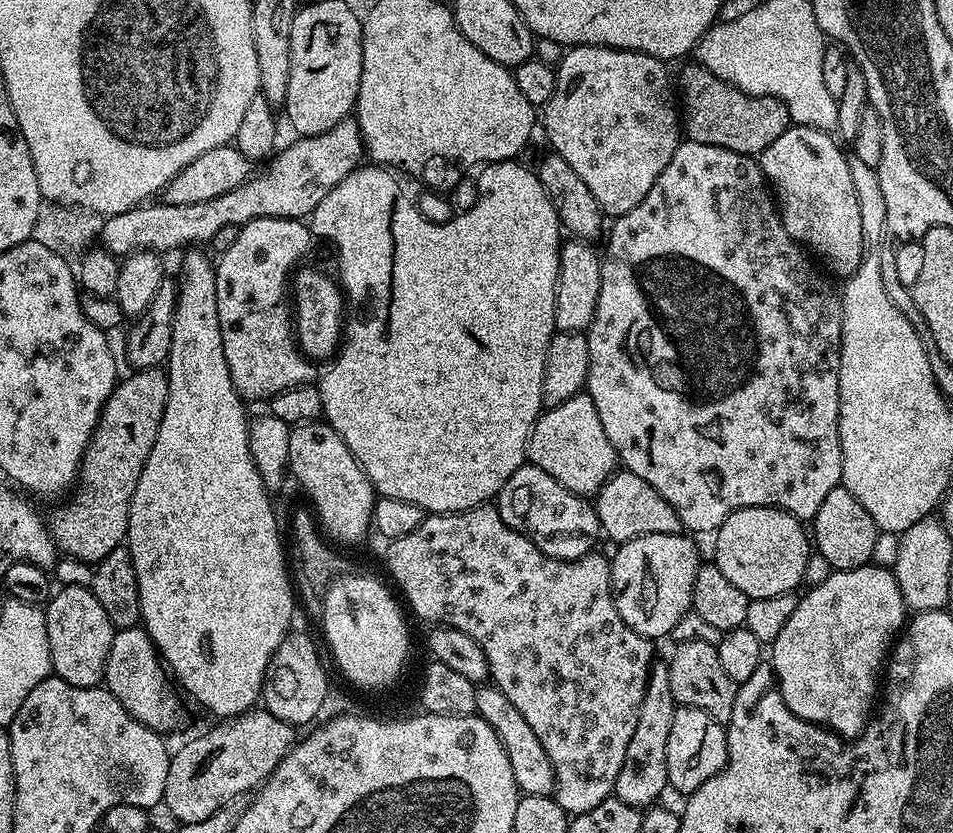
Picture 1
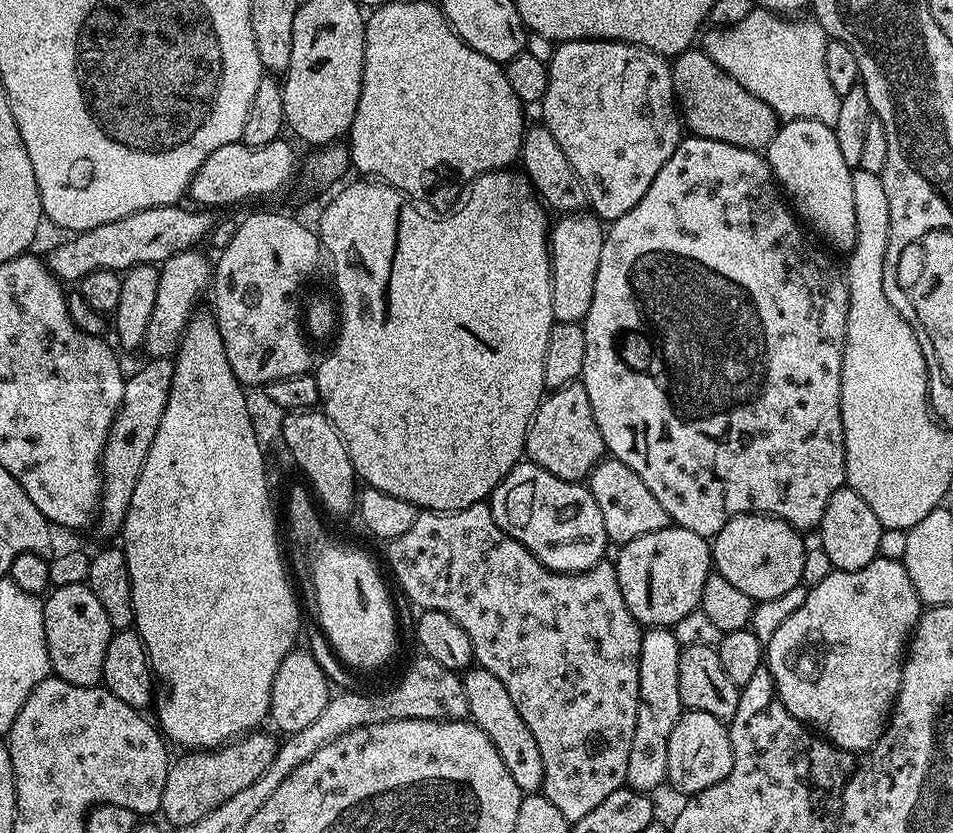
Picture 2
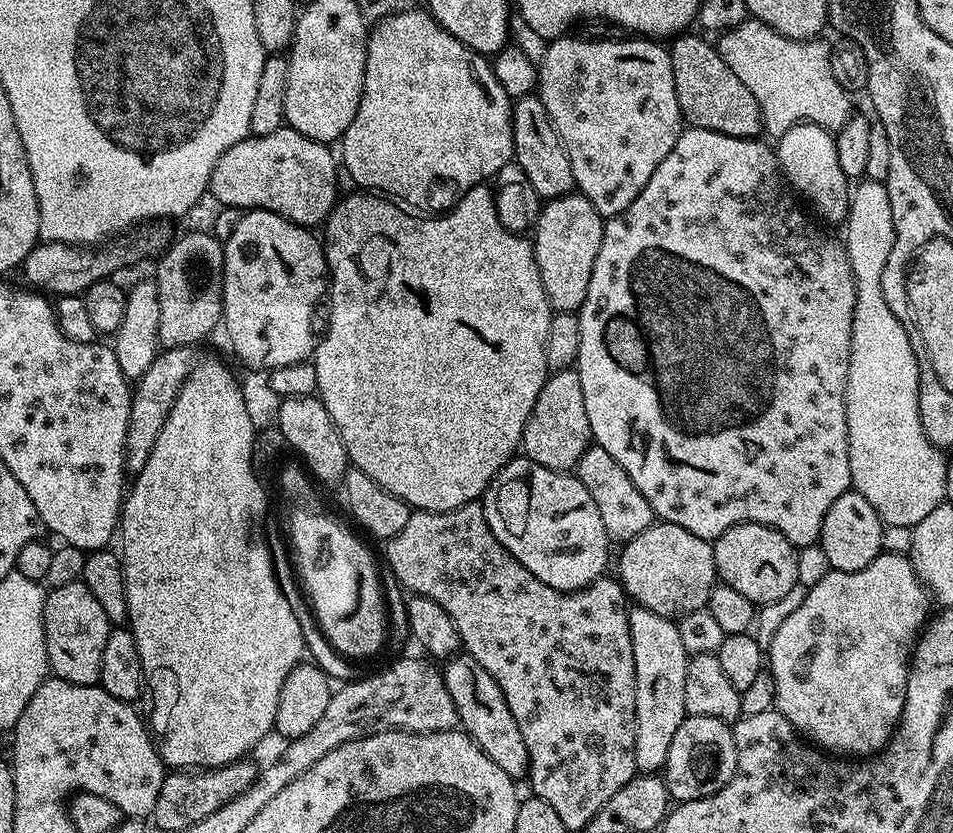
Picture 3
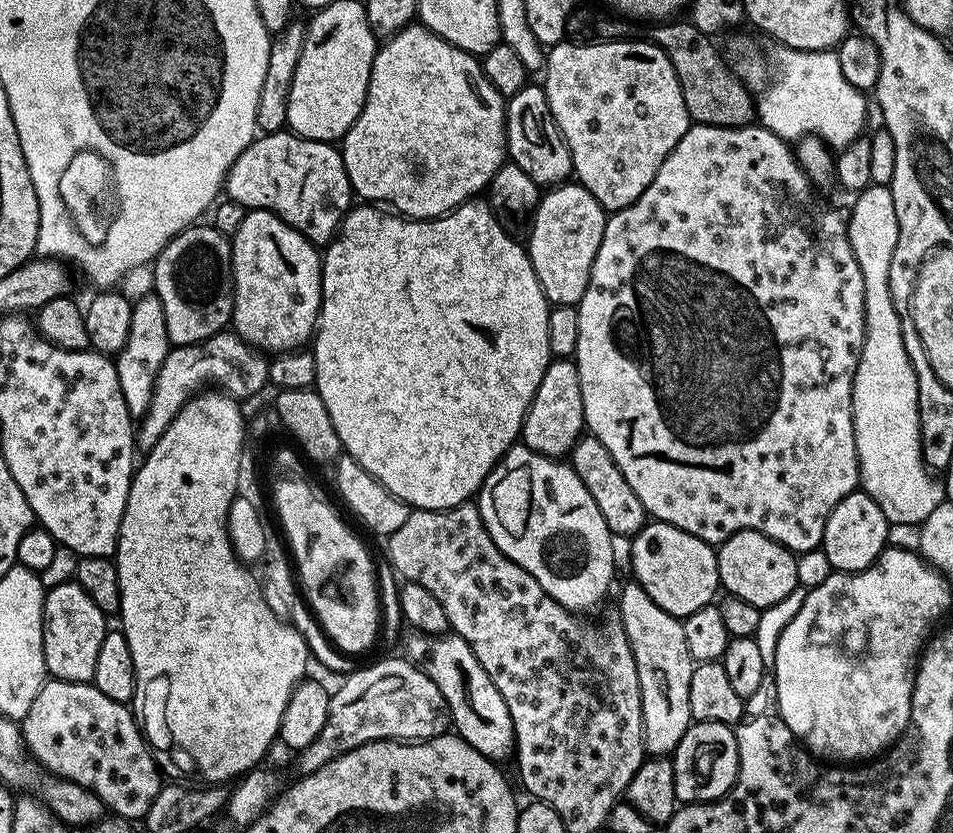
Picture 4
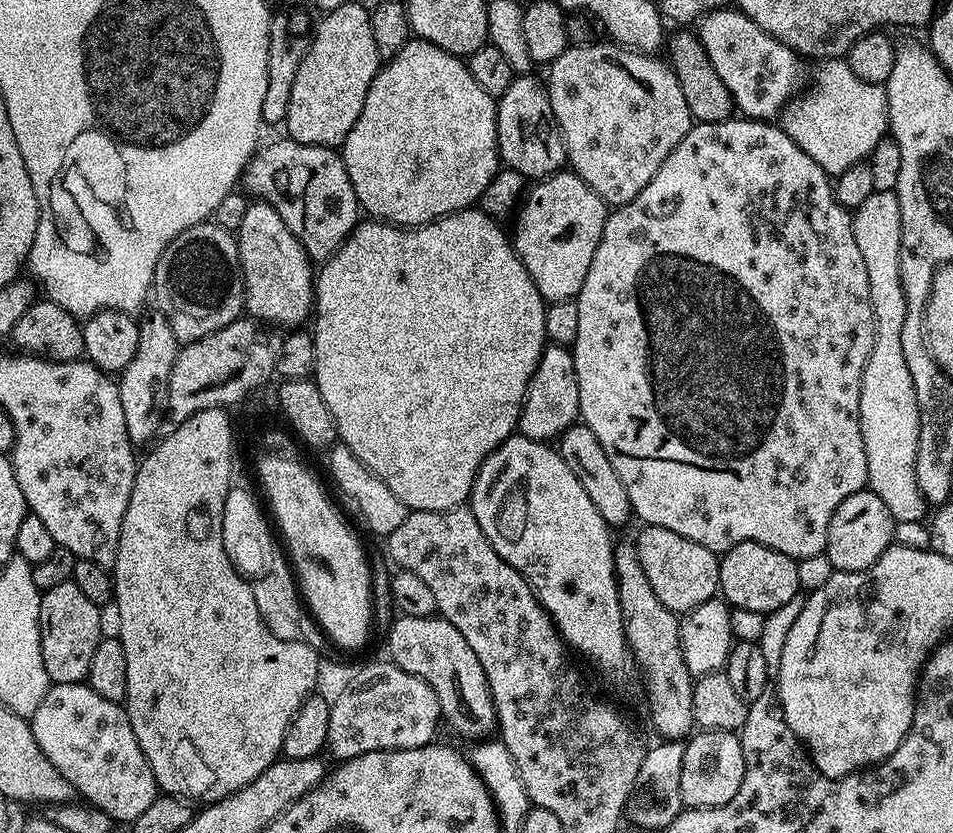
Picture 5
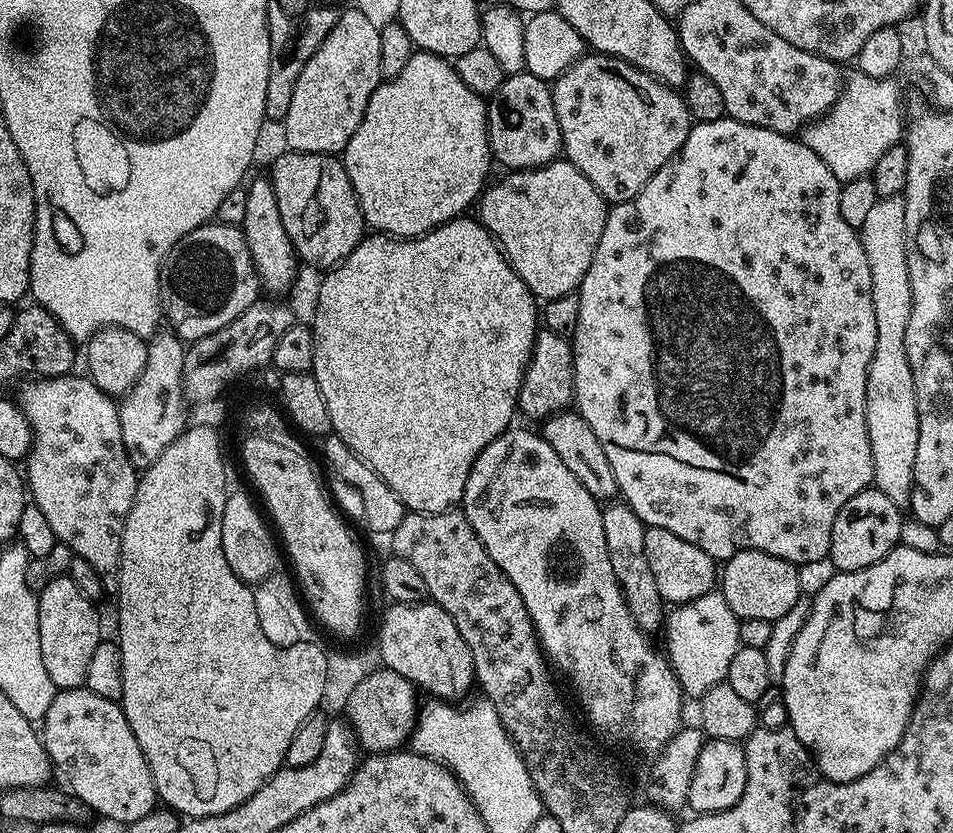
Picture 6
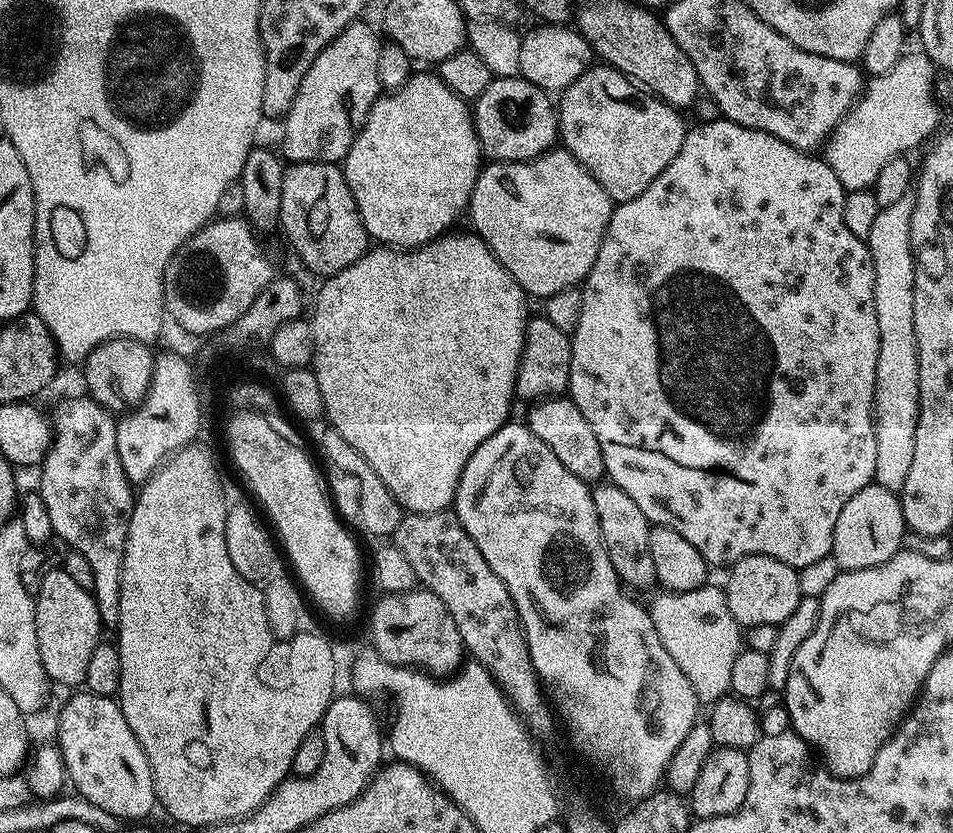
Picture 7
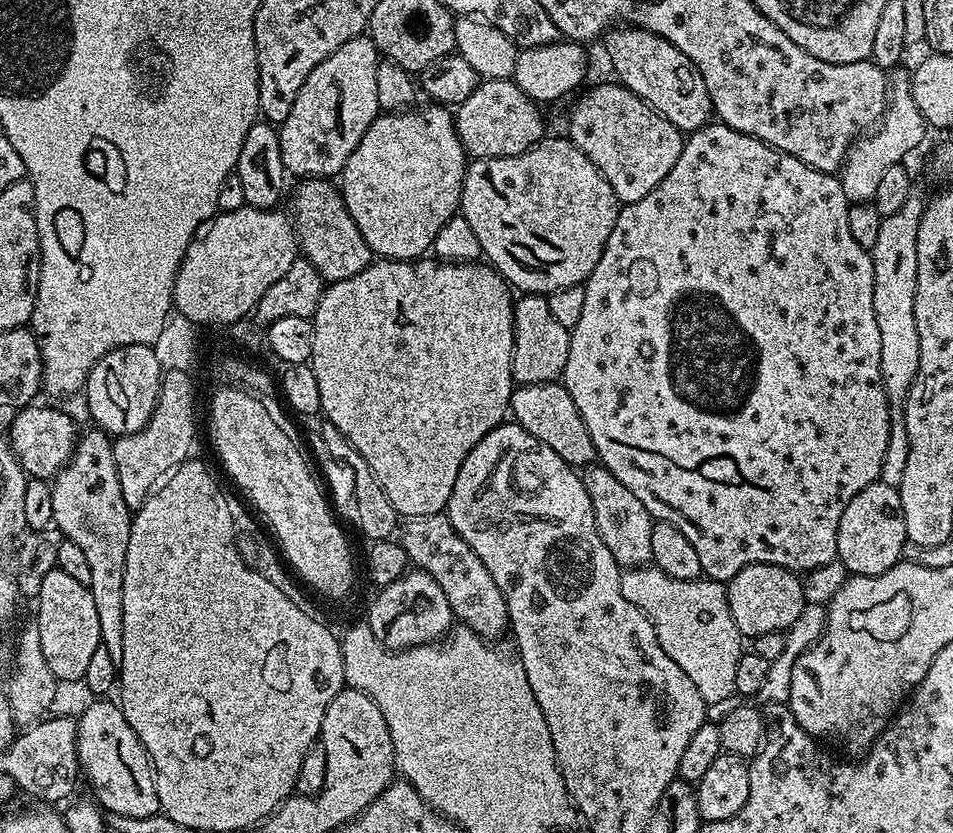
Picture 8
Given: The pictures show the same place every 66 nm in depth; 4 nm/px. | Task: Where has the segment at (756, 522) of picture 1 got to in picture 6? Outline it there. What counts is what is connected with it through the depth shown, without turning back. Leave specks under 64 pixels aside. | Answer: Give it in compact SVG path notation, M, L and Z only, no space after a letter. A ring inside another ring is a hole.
M753 548L742 550L723 561L718 576L718 590L726 598L726 606L734 610L739 621L750 618L774 621L786 614L802 595L798 586L797 565Z

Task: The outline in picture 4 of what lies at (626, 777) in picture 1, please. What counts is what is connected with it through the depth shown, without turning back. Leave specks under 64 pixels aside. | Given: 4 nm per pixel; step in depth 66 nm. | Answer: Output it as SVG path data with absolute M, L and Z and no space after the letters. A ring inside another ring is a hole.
M635 582L620 592L620 625L626 630L626 638L630 642L630 650L634 654L634 662L638 666L638 686L642 694L642 726L644 727L644 750L652 758L671 757L673 750L682 742L682 734L694 722L690 714L690 678L694 661L690 654L690 646L686 646L686 630L684 620L674 614L666 614L662 606L654 603L654 598L642 590Z

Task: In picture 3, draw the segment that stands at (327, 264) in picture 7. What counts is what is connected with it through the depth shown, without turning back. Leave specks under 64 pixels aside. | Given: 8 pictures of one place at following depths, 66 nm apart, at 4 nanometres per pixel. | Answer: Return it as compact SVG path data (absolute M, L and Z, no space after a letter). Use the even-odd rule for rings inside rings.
M287 126L274 130L274 134L266 134L265 136L249 135L247 140L238 142L234 146L230 146L223 154L222 158L218 158L218 162L214 166L214 170L208 179L208 192L217 200L217 205L226 208L239 208L241 210L259 210L262 212L273 212L282 218L286 218L292 224L298 224L301 228L309 230L315 229L315 224L323 225L333 208L338 203L338 195L336 196L336 168L338 172L338 160L332 157L333 149L327 144L319 144L316 140L306 138L306 134L298 134L298 130Z

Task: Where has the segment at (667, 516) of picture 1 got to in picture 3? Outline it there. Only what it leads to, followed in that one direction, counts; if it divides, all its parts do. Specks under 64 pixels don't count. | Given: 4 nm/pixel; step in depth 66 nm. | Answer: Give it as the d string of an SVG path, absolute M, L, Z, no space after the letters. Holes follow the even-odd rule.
M589 446L576 463L574 474L580 479L582 486L586 486L590 498L594 498L594 506L598 506L598 514L602 517L602 526L606 526L609 541L630 541L654 523L650 502L642 498L642 490L638 490L634 482L630 482L630 474L626 474L626 470L622 470L622 466L618 466L618 462L614 462L614 458L606 454L606 450Z

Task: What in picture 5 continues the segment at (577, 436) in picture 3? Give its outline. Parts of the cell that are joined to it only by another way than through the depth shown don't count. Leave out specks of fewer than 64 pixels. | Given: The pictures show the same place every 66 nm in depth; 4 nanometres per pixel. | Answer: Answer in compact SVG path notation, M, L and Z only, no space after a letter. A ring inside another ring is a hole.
M549 343L532 375L524 405L520 407L519 435L552 442L579 420L578 374L574 370L574 358L565 345Z

